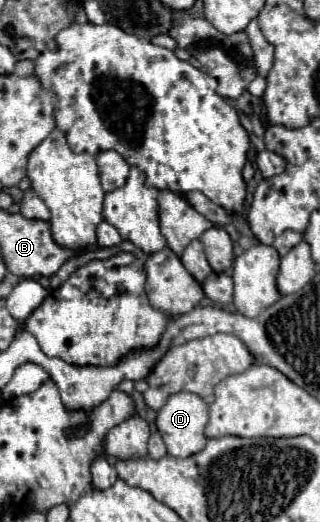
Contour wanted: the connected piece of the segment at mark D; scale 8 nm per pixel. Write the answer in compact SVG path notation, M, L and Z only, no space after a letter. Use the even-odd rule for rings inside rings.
M190 392L172 394L168 402L160 408L158 418L156 418L156 426L166 442L168 454L176 458L188 458L192 454L198 454L206 446L208 442L208 438L204 436L206 424L208 424L208 404L200 396L190 394Z

